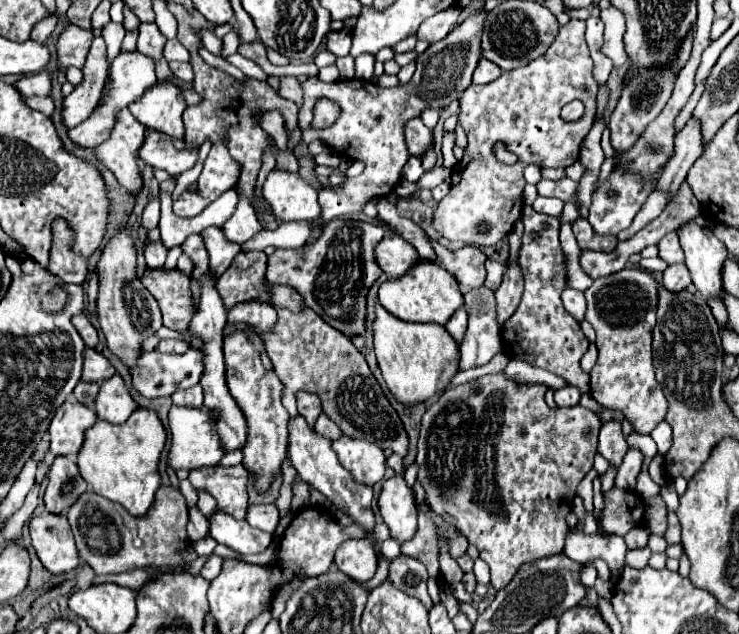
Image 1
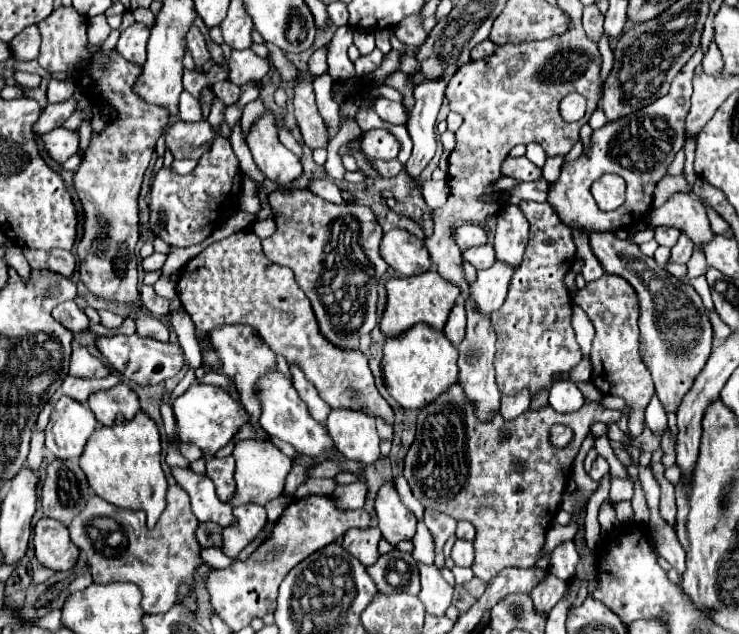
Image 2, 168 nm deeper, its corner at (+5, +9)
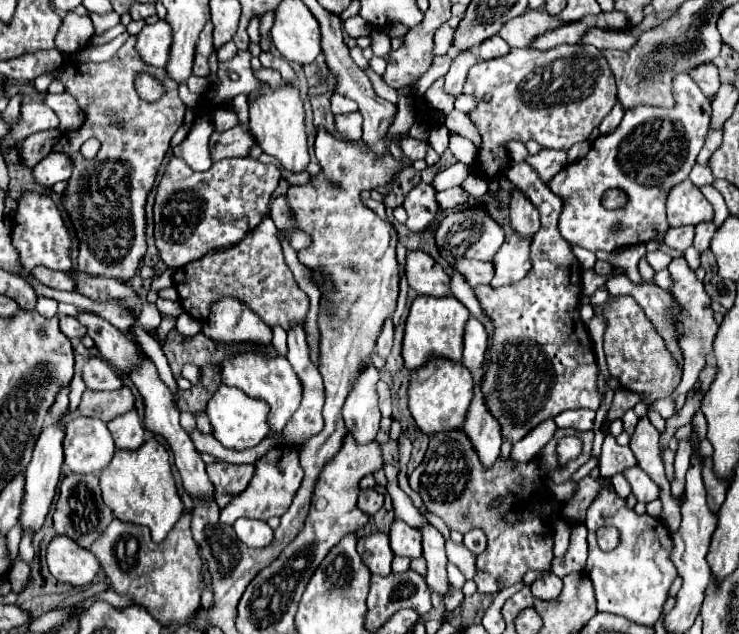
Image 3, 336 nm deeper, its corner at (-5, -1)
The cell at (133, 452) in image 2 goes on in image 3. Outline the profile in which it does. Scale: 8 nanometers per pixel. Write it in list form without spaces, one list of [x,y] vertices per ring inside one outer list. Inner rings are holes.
[[[150,437],[142,447],[134,451],[116,449],[112,461],[100,473],[100,489],[104,503],[112,509],[116,519],[150,527],[152,539],[156,543],[168,535],[184,511],[168,463],[168,451],[156,437]]]

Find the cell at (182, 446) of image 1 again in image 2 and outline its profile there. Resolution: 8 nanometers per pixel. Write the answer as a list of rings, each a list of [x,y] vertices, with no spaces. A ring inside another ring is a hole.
[[[206,383],[190,385],[188,391],[174,401],[174,417],[182,443],[196,443],[204,451],[204,457],[222,449],[238,433],[238,429],[250,421],[250,415],[242,403],[232,399],[224,387]]]

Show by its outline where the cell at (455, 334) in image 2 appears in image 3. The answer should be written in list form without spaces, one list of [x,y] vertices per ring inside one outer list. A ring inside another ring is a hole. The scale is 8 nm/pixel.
[[[470,317],[464,331],[462,365],[468,367],[472,373],[476,373],[482,367],[484,351],[486,351],[486,329],[482,327],[482,323],[478,323],[478,319]]]

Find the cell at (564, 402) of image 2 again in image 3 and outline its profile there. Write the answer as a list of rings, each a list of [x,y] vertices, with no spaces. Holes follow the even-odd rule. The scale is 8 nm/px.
[[[568,409],[568,411],[562,411],[558,417],[554,417],[558,427],[574,427],[580,431],[592,429],[594,419],[596,419],[596,411],[592,409]]]

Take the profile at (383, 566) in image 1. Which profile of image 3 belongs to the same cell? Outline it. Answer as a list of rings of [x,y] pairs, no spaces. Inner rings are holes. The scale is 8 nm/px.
[[[394,519],[390,525],[390,547],[394,555],[420,557],[422,555],[422,533],[402,519]]]

